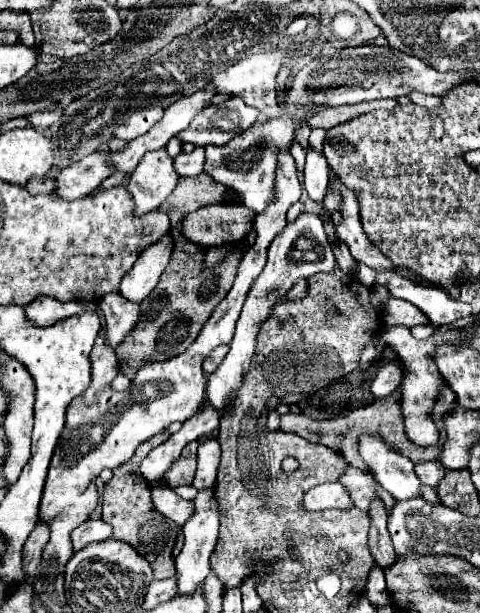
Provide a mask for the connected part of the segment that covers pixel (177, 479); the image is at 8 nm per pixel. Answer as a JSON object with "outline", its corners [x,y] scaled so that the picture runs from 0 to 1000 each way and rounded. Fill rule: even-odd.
{"outline":[[[375,746],[358,755],[358,762],[346,768],[342,788],[350,794],[375,794],[375,791],[400,791],[408,772],[408,746]]]}

